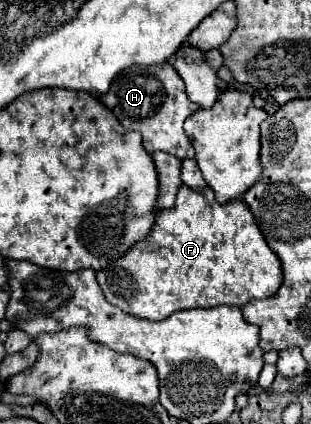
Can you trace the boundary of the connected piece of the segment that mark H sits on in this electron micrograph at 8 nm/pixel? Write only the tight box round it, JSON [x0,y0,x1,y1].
[99,63,197,159]

